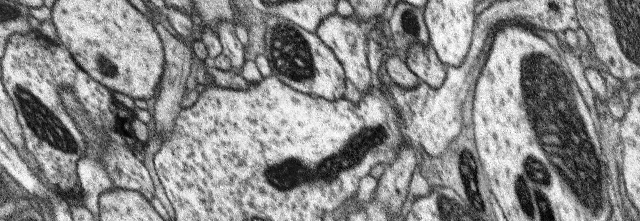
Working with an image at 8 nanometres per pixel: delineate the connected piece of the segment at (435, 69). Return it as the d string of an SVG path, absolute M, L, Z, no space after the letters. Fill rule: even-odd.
M429 45L409 46L403 62L419 82L428 84L430 87L439 88L447 77L447 66L440 62L436 52Z

